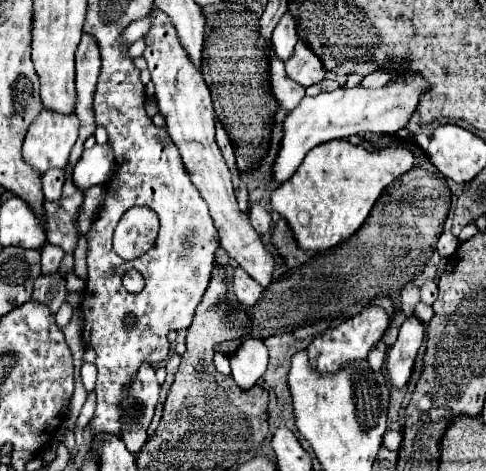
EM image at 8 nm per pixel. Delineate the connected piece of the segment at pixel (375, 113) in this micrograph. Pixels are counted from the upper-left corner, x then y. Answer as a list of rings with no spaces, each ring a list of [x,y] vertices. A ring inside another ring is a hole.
[[[419,75],[411,79],[389,81],[379,89],[367,89],[357,83],[353,89],[339,87],[329,93],[319,93],[317,97],[303,97],[297,109],[293,109],[283,123],[281,151],[273,167],[273,179],[277,183],[287,181],[301,165],[307,151],[327,143],[331,139],[347,139],[349,135],[365,133],[397,133],[405,129],[411,115],[415,113],[419,99],[431,89],[431,83]]]

